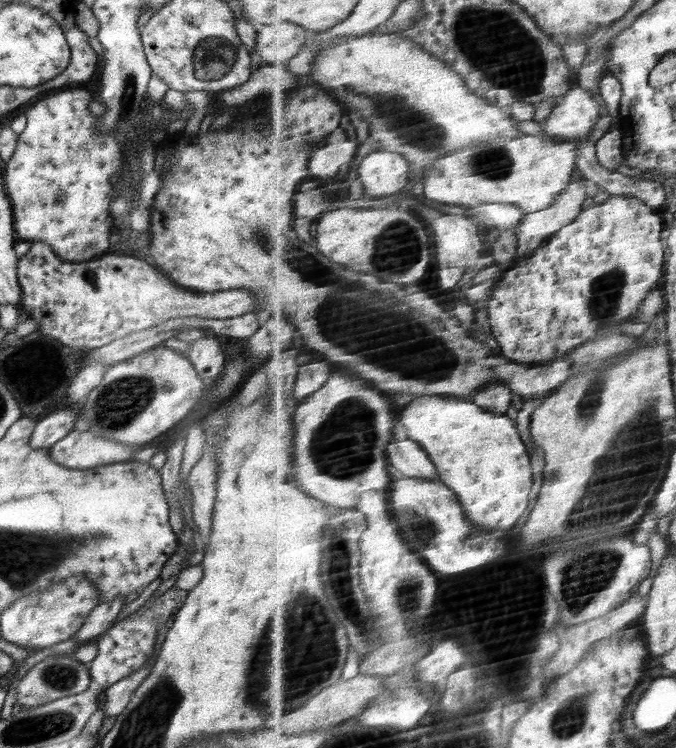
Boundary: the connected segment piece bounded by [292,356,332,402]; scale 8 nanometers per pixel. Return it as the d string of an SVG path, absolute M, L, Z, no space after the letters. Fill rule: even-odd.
M306 358L296 384L292 387L294 396L304 402L308 397L311 397L318 390L325 388L324 384L328 384L330 374L332 374L332 366L326 360L318 360L312 362L314 358Z

